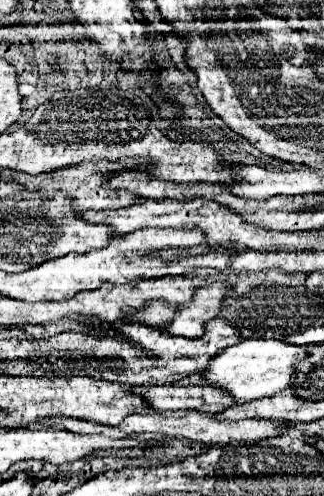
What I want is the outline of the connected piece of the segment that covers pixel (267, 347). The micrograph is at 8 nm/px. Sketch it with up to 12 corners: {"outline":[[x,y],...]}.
{"outline":[[249,339],[219,351],[209,385],[239,403],[293,385],[307,345]]}

